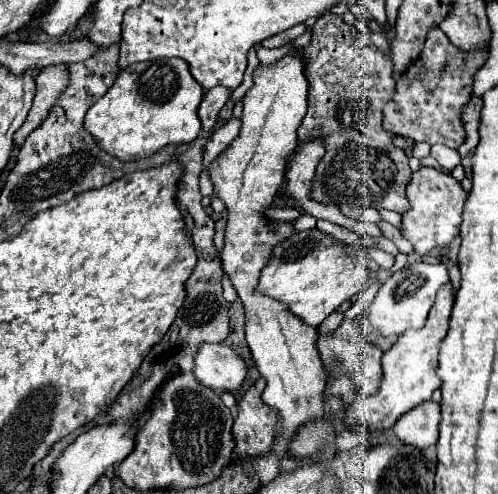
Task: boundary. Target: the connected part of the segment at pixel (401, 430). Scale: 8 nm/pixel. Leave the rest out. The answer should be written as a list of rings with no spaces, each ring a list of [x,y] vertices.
[[[430,399],[420,403],[412,411],[404,413],[394,425],[394,431],[400,441],[410,443],[420,451],[426,451],[438,439],[438,425],[440,425],[440,403]]]

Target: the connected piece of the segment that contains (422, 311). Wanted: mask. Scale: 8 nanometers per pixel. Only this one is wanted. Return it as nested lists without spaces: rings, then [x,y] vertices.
[[[416,261],[416,263],[402,267],[400,271],[394,271],[386,279],[386,283],[382,283],[376,299],[372,301],[368,309],[370,331],[382,333],[384,337],[388,337],[388,335],[400,335],[406,329],[422,329],[428,317],[428,311],[432,309],[436,301],[436,293],[444,285],[450,285],[448,267],[444,263],[430,265],[424,261]]]

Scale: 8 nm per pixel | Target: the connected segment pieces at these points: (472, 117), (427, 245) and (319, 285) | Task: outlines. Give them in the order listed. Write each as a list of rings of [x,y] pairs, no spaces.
[[[474,97],[470,99],[470,103],[464,107],[462,111],[462,121],[466,127],[466,141],[464,145],[458,149],[460,157],[466,157],[468,153],[472,153],[478,145],[478,127],[480,127],[480,111],[482,111],[482,99]]]
[[[420,167],[412,171],[406,195],[410,201],[410,211],[402,215],[400,233],[404,239],[408,239],[414,247],[414,253],[418,257],[426,257],[432,249],[448,247],[454,237],[460,233],[462,223],[462,207],[468,199],[468,193],[462,189],[460,181],[456,181],[450,173],[442,173],[434,167]]]
[[[318,229],[294,233],[290,239],[272,249],[270,261],[262,269],[256,293],[286,303],[286,307],[306,325],[320,327],[322,321],[330,313],[334,313],[346,299],[350,299],[366,287],[368,267],[364,263],[362,267],[356,267],[354,263],[364,261],[364,257],[352,257],[352,251],[364,251],[366,247],[372,247],[370,237],[362,237],[362,245],[344,247],[336,243],[334,237]]]

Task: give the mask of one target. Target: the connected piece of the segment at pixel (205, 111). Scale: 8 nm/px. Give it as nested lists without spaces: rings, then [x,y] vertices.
[[[212,87],[212,89],[208,89],[204,93],[204,99],[202,99],[200,109],[198,109],[204,135],[210,135],[212,133],[212,129],[216,125],[216,119],[218,119],[218,113],[224,107],[224,103],[228,101],[230,93],[232,91],[230,89],[224,89],[224,87]]]

